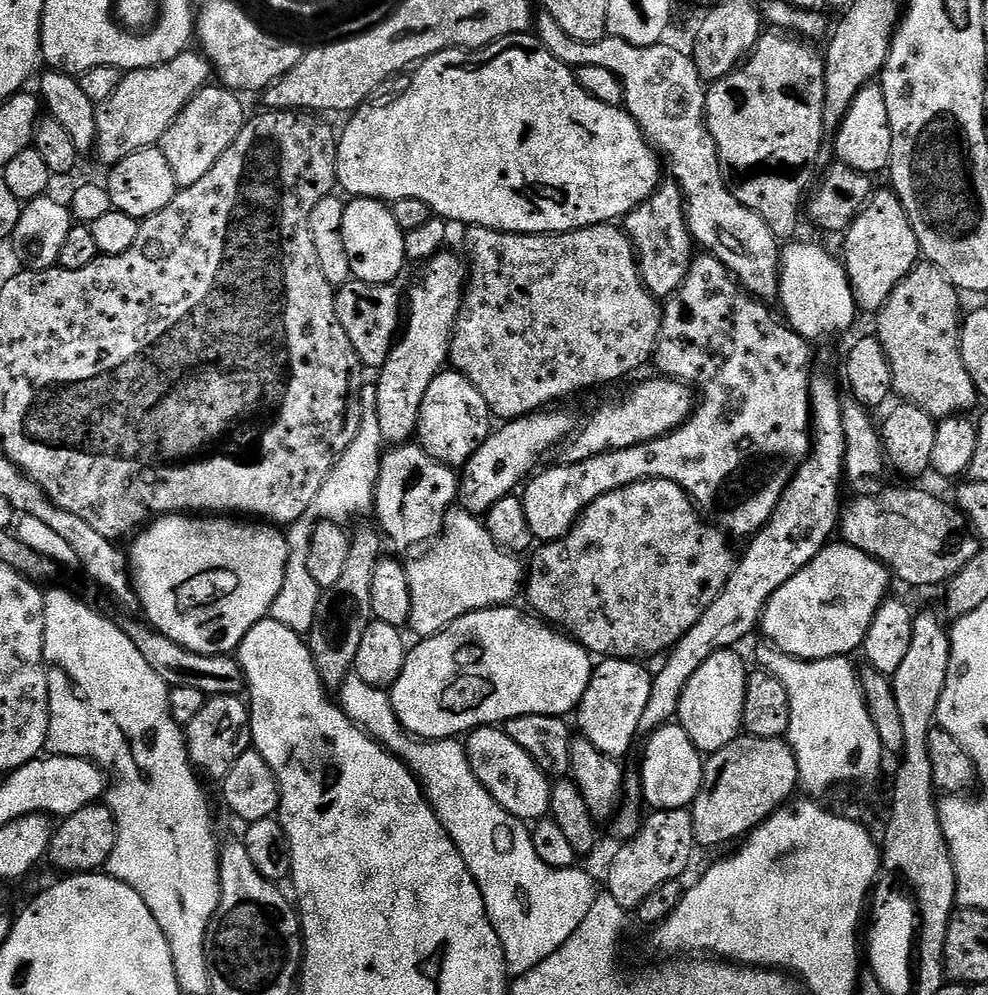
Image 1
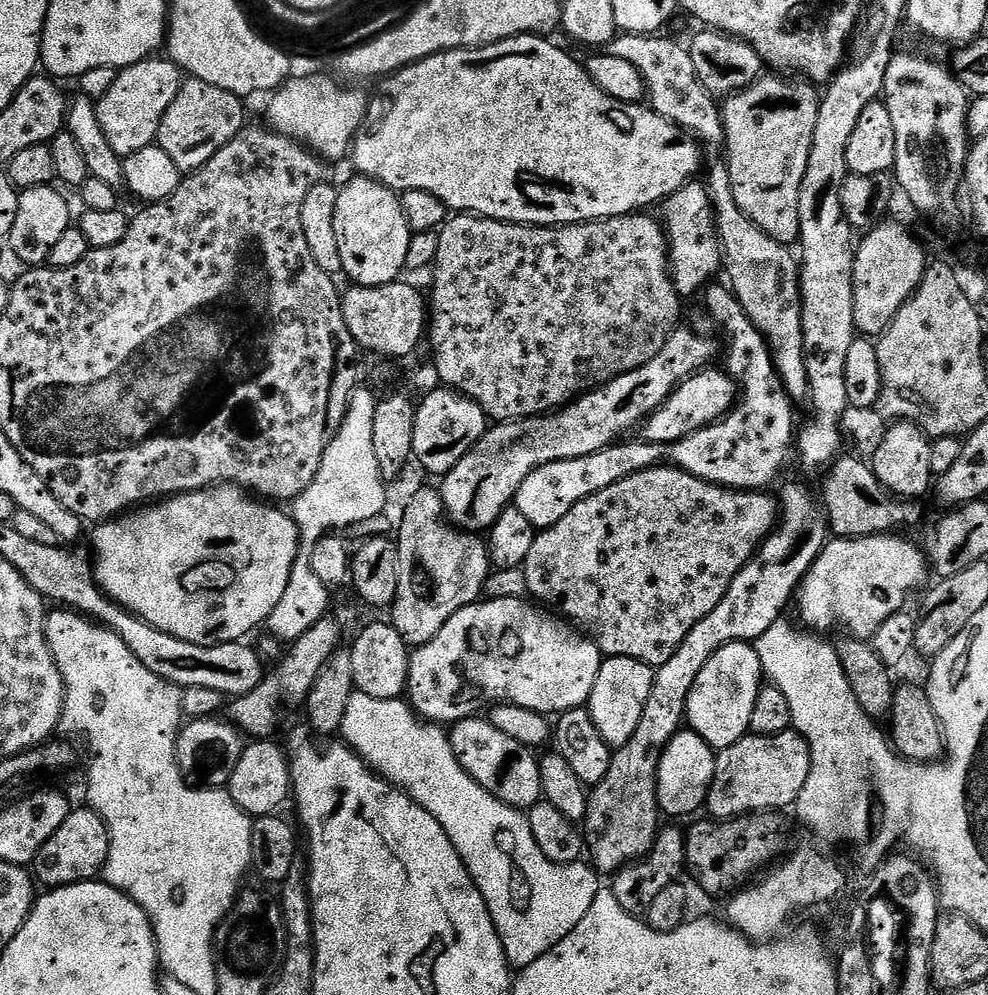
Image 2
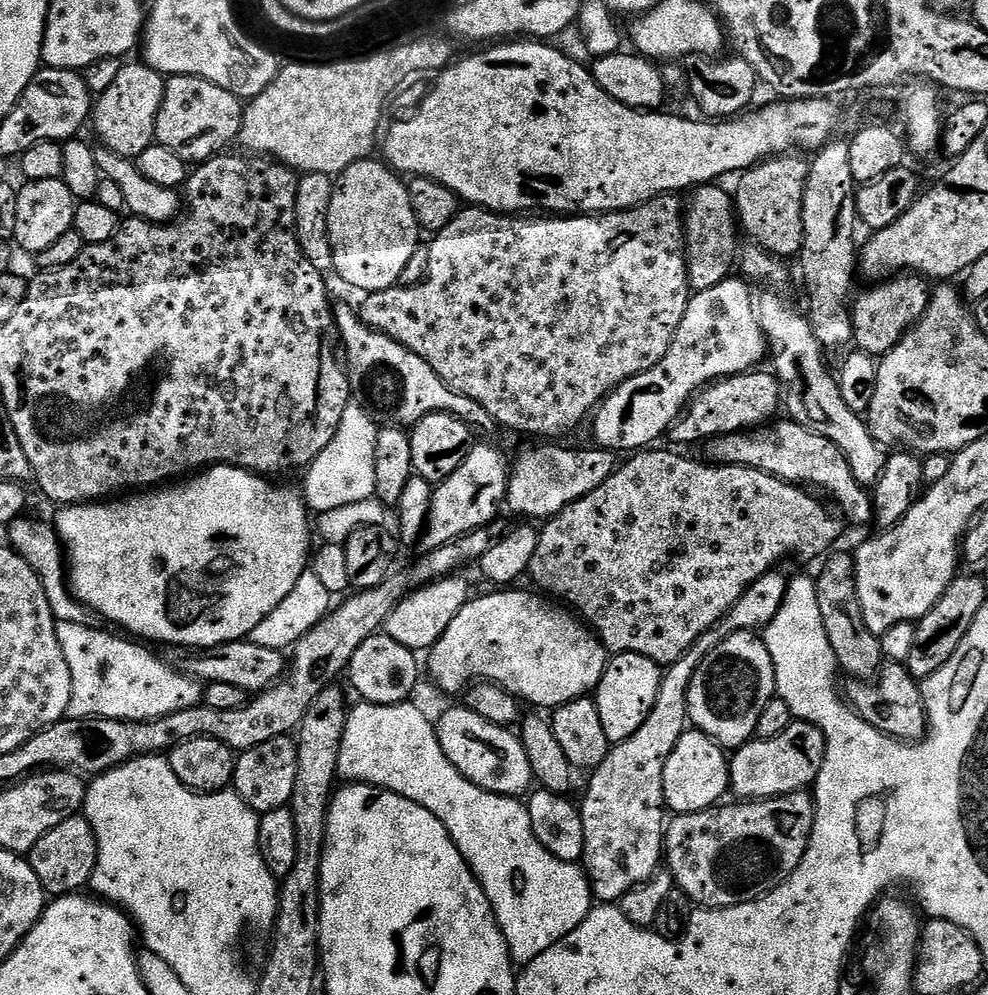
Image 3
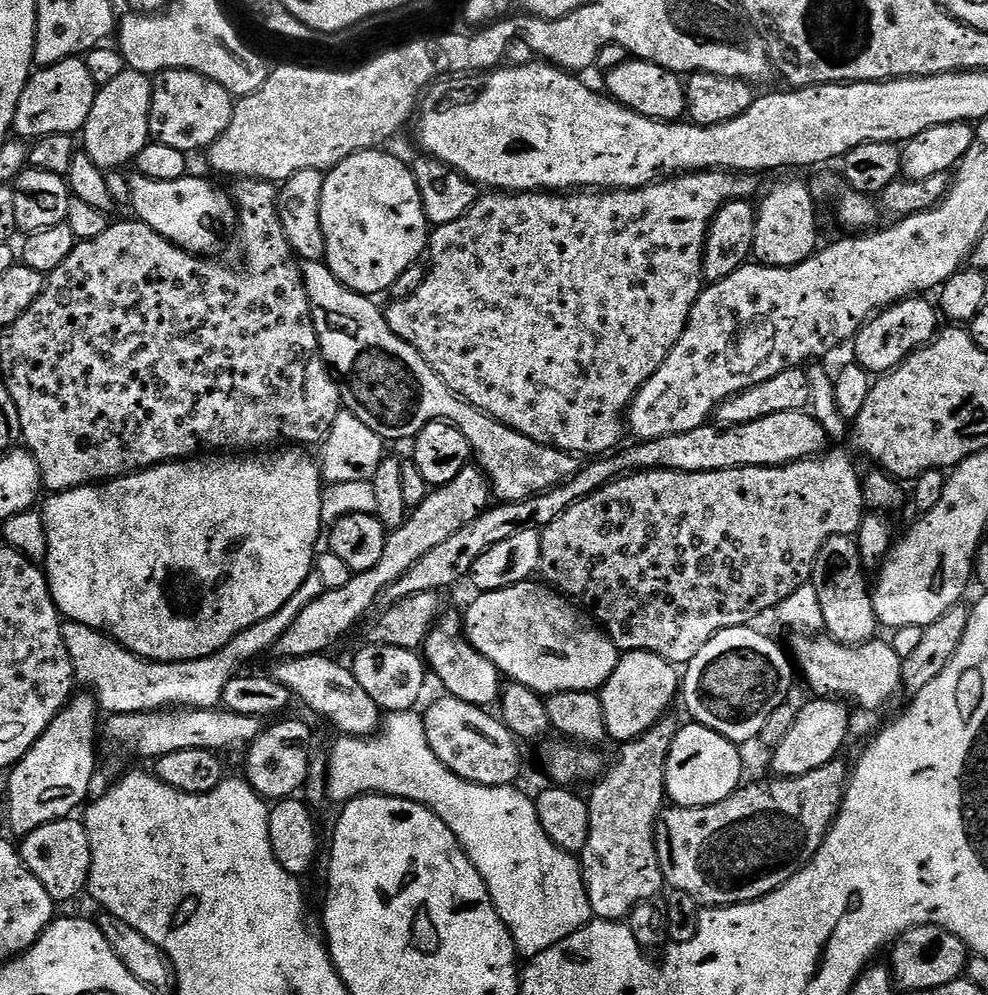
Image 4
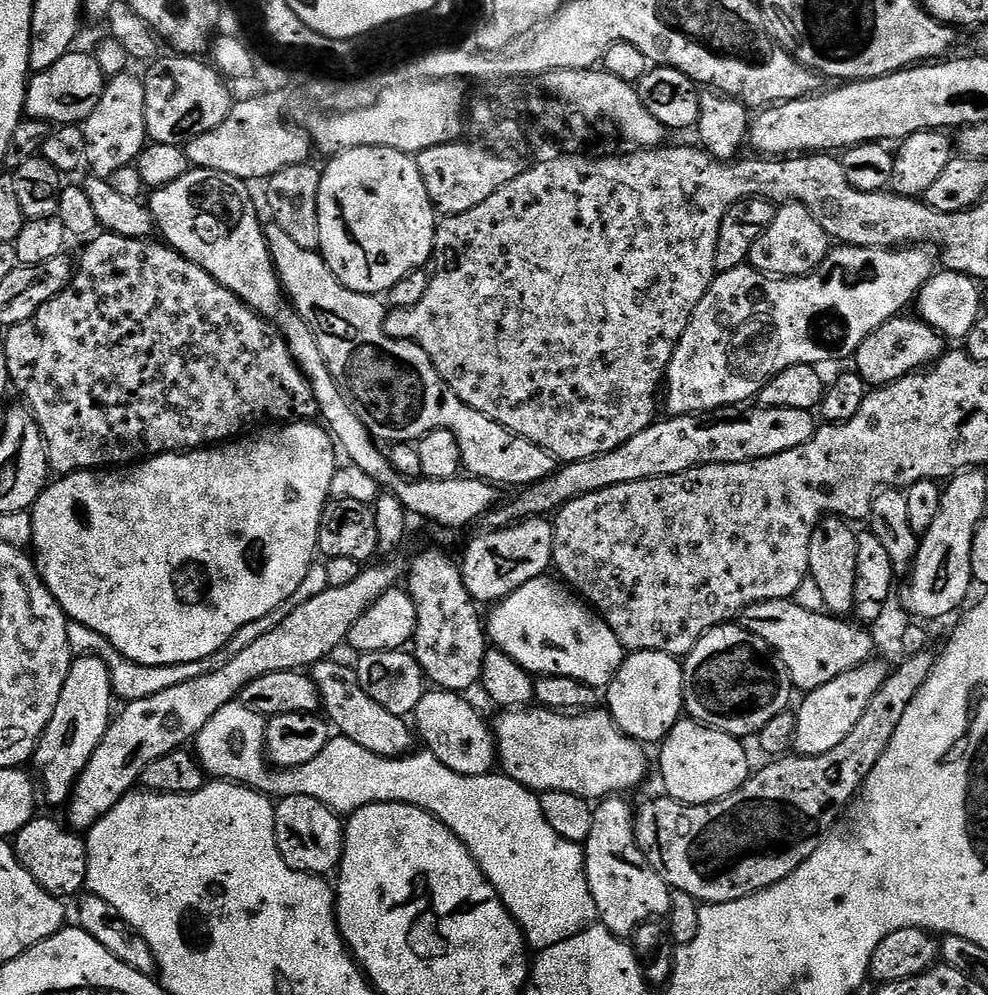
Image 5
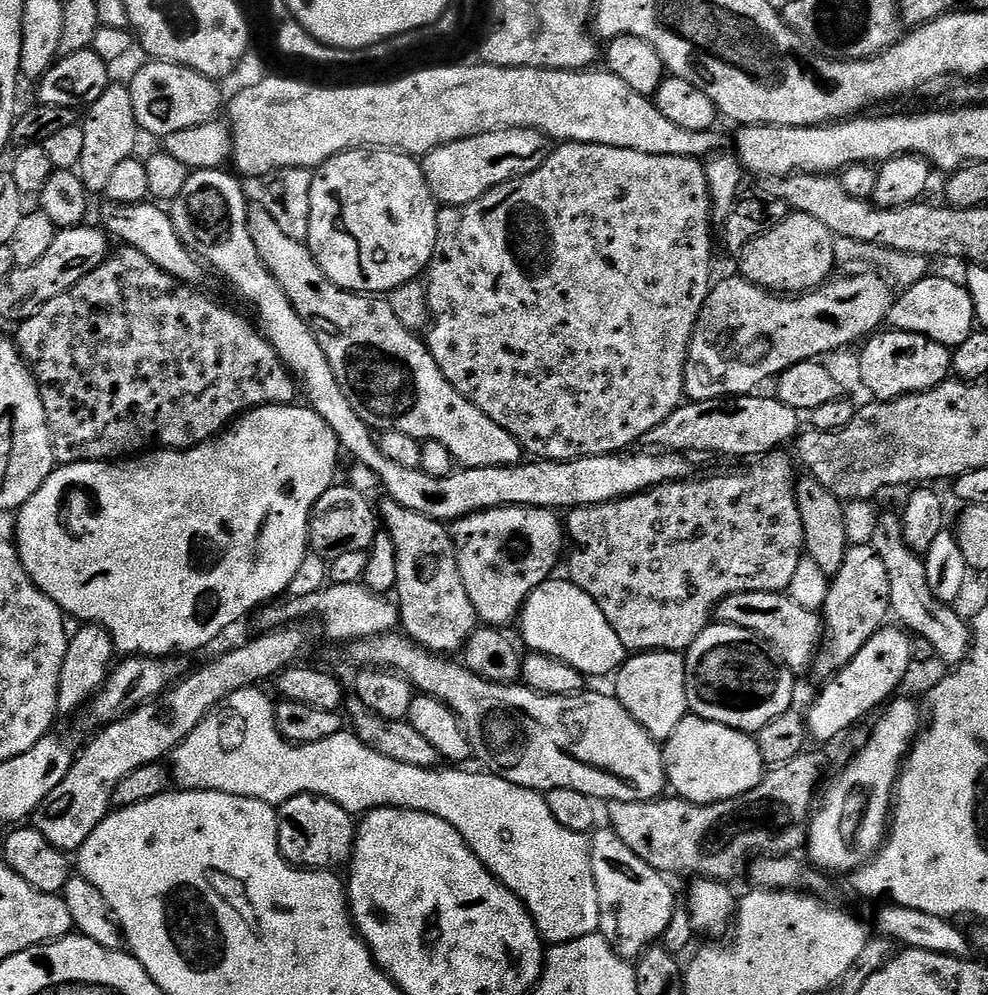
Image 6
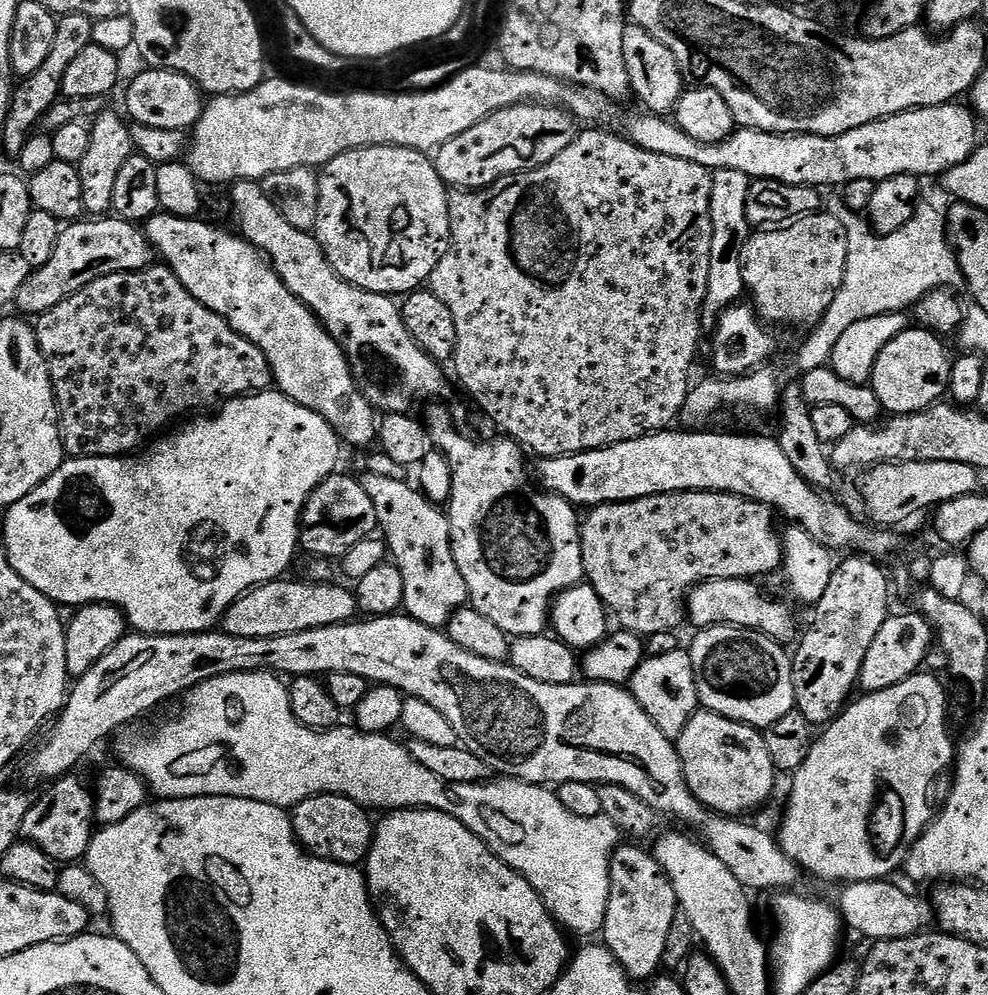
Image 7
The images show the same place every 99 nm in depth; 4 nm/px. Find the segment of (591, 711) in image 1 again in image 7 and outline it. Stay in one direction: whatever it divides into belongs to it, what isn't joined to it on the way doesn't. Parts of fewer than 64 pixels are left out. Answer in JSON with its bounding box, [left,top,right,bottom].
[630,648,701,742]

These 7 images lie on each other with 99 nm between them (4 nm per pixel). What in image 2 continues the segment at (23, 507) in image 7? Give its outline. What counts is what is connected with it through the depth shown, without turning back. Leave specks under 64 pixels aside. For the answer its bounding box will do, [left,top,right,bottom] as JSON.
[92,484,300,646]

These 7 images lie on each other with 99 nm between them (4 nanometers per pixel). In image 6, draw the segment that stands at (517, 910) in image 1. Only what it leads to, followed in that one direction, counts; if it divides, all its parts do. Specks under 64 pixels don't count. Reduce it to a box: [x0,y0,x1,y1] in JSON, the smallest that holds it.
[170,686,600,946]

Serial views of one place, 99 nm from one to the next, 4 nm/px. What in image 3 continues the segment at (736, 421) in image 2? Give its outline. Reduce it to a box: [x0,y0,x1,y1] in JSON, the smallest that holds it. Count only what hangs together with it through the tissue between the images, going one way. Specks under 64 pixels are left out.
[506,442,618,521]

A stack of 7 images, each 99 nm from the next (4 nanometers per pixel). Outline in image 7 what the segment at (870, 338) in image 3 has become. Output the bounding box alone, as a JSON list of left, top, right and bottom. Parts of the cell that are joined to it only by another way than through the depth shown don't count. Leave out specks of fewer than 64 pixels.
[870,326,954,416]

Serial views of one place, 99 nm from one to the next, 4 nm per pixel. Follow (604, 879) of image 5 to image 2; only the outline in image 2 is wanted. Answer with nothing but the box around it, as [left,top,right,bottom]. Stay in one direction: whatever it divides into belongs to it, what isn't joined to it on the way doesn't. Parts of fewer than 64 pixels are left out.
[582,485,830,874]

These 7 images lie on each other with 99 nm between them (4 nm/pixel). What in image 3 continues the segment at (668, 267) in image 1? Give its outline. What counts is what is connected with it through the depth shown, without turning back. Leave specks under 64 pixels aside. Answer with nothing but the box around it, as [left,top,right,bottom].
[684,183,738,293]

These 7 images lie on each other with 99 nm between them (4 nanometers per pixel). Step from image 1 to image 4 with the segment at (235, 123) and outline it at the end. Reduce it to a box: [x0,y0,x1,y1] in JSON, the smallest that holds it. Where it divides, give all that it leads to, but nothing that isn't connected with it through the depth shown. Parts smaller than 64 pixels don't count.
[151,70,234,154]

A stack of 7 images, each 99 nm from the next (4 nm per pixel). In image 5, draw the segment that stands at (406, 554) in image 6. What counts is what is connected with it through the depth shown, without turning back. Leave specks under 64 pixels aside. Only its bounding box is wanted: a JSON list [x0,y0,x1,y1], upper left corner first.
[406,548,490,693]

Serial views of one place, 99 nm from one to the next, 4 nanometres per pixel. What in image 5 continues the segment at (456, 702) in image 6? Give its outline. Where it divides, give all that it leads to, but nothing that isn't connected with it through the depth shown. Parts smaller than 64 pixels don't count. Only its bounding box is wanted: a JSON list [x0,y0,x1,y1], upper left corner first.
[494,706,648,802]

